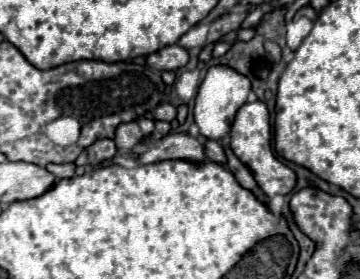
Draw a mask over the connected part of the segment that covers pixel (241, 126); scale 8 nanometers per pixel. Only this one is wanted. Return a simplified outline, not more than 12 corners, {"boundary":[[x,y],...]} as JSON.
{"boundary":[[260,100],[232,122],[230,148],[268,198],[296,188],[272,154],[270,114]]}

